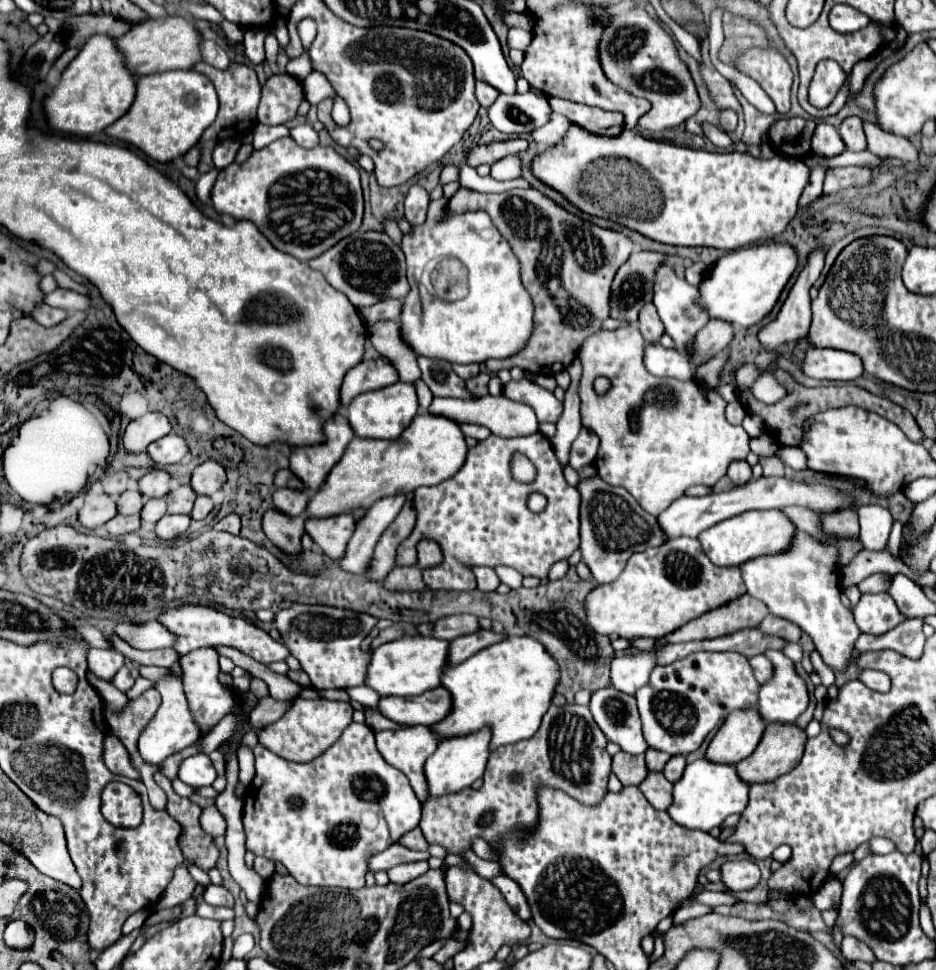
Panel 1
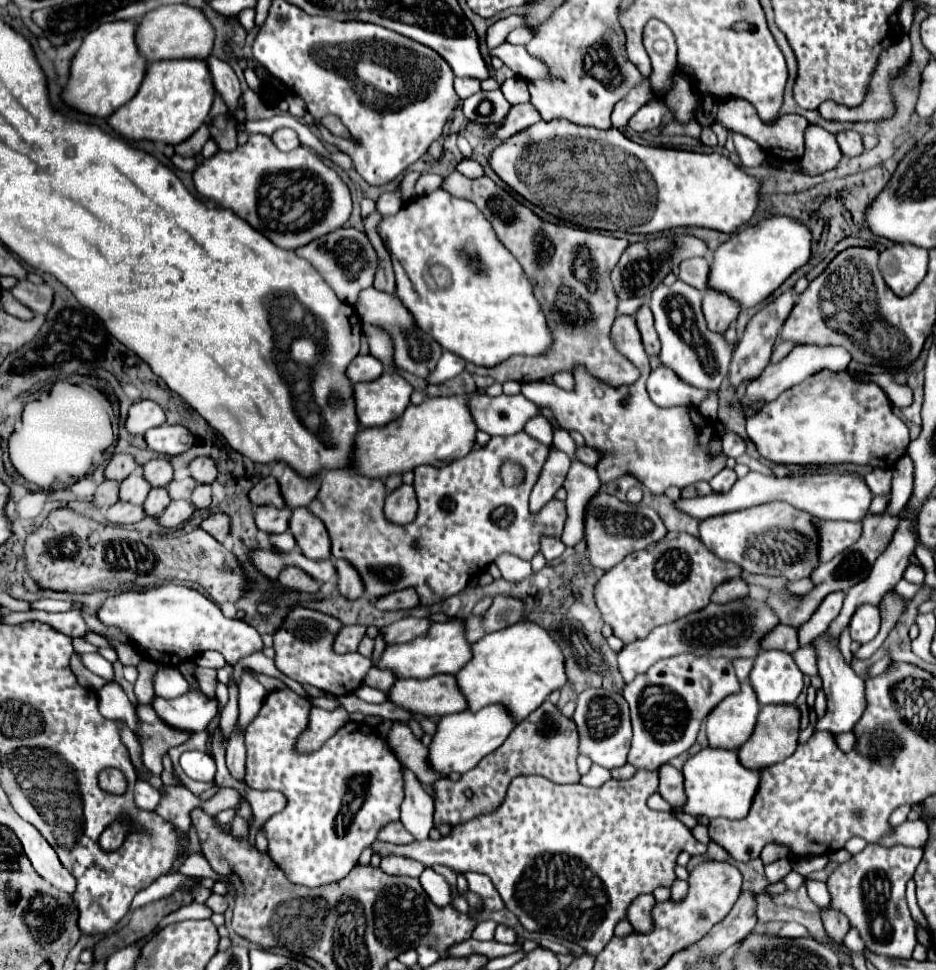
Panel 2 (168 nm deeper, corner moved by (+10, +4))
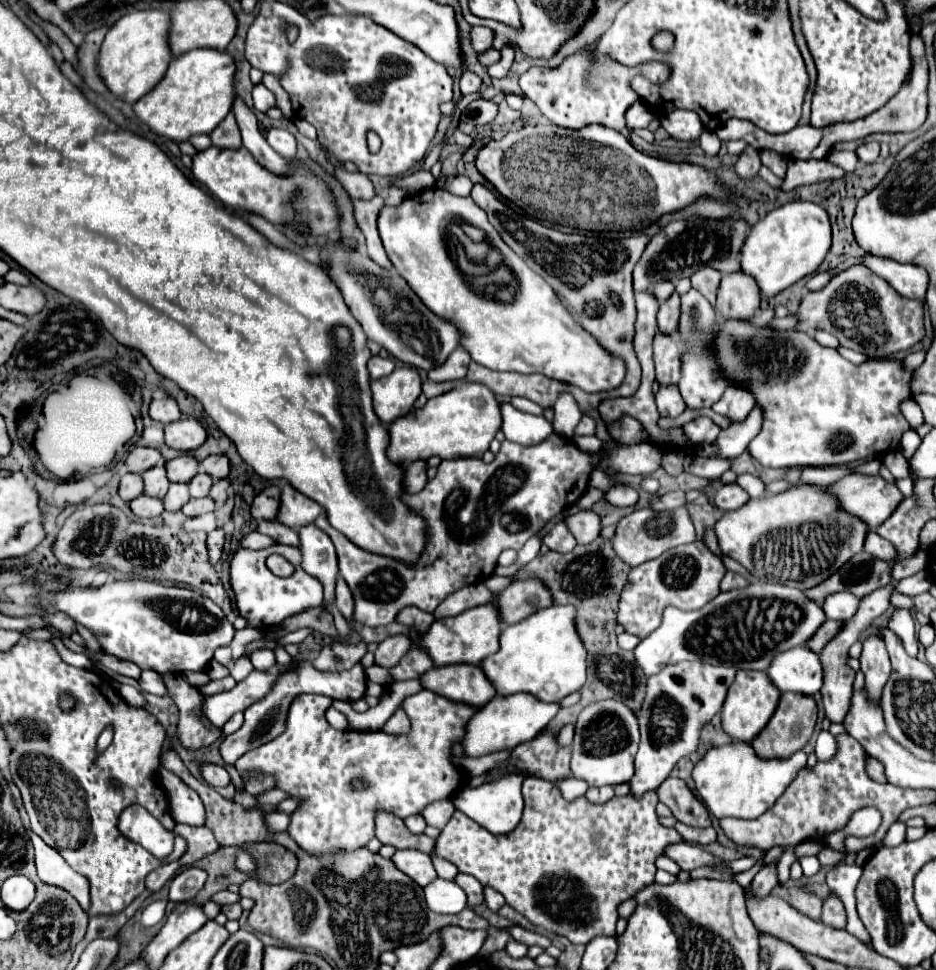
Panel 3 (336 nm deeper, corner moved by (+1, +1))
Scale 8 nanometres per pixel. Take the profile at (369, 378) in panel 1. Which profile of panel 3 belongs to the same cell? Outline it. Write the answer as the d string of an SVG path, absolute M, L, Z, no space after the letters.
M374 355L370 361L368 361L368 371L370 371L370 377L372 379L380 379L380 377L386 377L394 371L396 363L392 359L382 359L380 355Z

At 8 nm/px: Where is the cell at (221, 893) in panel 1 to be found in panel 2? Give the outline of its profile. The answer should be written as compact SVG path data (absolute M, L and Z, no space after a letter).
M211 894L209 898L207 898L207 902L205 902L213 912L225 912L227 910L227 898L225 896L221 896L221 894Z

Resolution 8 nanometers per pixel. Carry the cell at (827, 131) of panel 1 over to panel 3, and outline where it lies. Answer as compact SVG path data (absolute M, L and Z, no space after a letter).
M838 151L838 153L828 153L828 161L840 165L846 173L852 173L856 169L856 163L858 163L858 157L854 151Z

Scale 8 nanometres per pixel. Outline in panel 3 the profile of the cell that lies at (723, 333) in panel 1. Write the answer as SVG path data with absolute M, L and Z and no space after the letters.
M742 271L722 275L716 301L716 309L720 311L722 317L750 319L758 307L760 307L760 287L750 275Z

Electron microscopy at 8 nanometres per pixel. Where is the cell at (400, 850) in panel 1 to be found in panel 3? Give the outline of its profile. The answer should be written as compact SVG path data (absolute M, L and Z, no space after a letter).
M526 777L522 785L522 797L524 817L516 831L496 837L486 829L480 829L480 825L476 825L464 813L456 811L442 829L434 855L452 861L460 873L476 877L484 887L492 887L502 893L506 903L522 913L530 923L556 935L564 935L572 943L588 943L598 935L614 935L618 921L616 907L622 901L634 897L642 887L650 885L656 873L656 857L662 855L666 845L682 841L676 829L668 829L658 823L656 791L646 793L640 799L634 799L632 795L612 797L604 805L590 805L584 797L570 803L562 799L556 785L544 779Z

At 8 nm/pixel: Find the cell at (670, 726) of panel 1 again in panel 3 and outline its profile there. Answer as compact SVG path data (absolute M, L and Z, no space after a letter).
M682 661L648 677L648 691L638 717L642 739L636 753L636 771L630 779L632 797L642 797L644 793L658 789L678 759L696 751L700 729L722 709L734 675L736 669L732 667Z

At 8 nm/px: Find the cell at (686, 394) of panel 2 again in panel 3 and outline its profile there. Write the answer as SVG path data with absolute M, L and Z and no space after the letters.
M674 385L658 389L656 405L658 405L660 417L678 417L686 409L686 405L684 405L684 401L680 397L680 391Z

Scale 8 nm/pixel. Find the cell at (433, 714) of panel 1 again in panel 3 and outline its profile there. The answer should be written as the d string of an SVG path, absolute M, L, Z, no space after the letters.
M460 663L460 665L432 667L428 673L424 673L422 685L442 697L476 707L486 705L496 695L492 681L488 681L480 665Z

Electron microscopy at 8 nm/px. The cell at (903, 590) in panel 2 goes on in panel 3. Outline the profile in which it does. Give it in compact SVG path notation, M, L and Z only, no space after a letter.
M896 609L896 613L892 615L888 627L902 639L904 649L910 657L916 657L918 653L918 639L914 635L914 619L912 613L906 609Z

